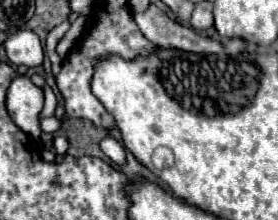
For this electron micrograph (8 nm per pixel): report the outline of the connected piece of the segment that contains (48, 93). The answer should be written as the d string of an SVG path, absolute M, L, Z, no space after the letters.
M45 86L43 92L45 92L45 108L43 108L41 116L53 116L53 112L57 108L57 98L55 98L55 94L53 94L53 90L49 86Z

